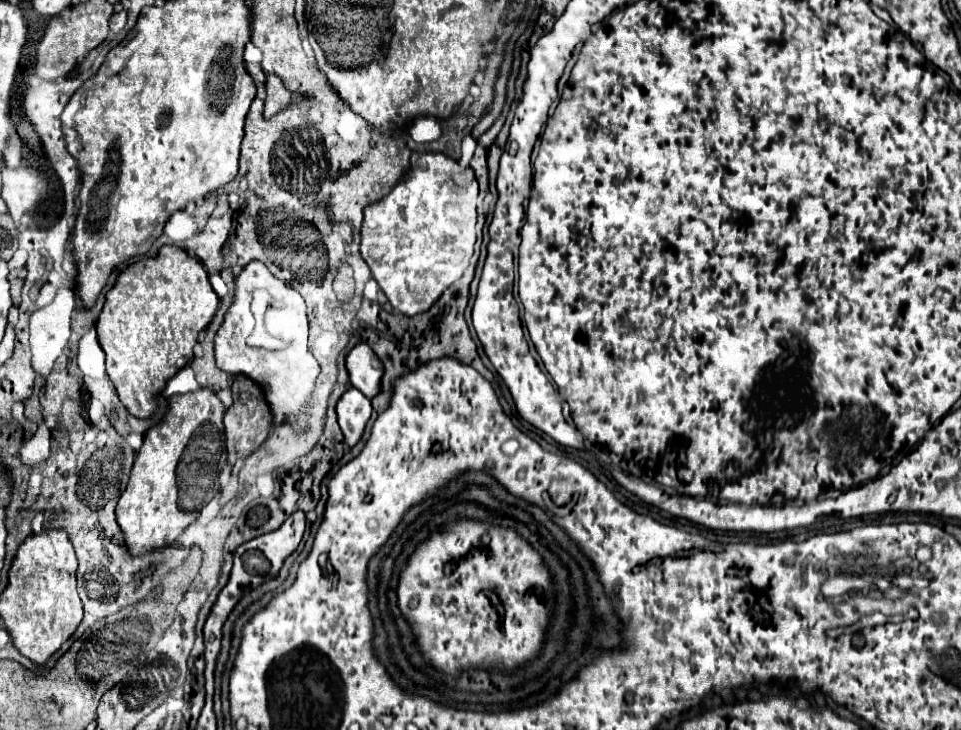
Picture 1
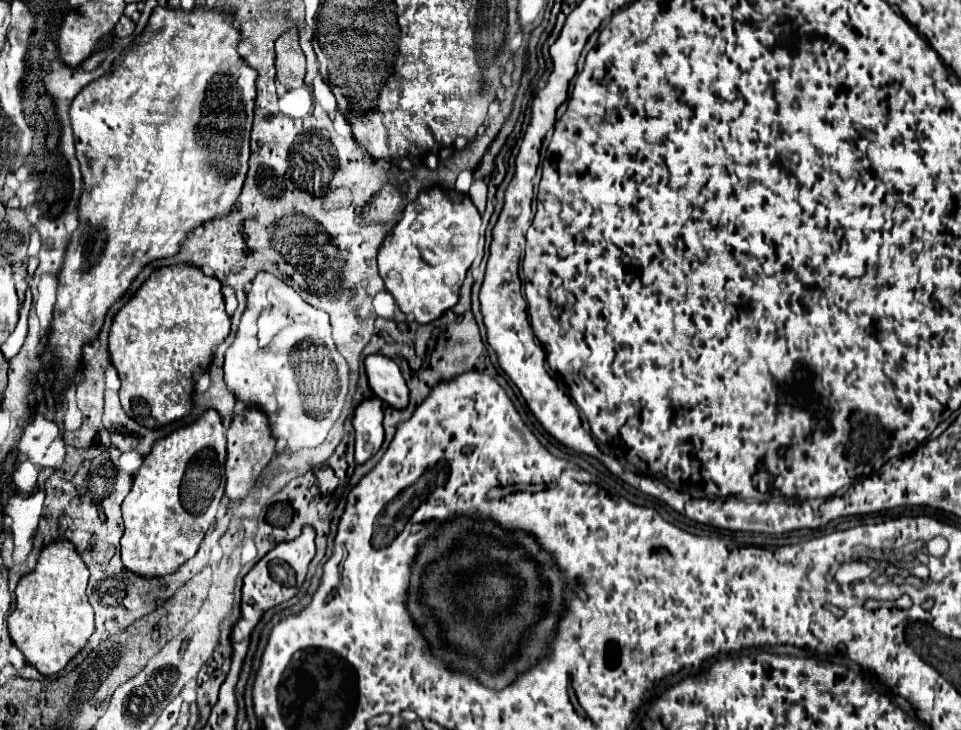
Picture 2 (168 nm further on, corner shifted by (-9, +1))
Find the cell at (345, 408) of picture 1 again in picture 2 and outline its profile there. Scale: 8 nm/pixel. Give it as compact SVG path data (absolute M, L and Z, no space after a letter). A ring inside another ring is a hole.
M378 397L364 399L354 409L354 443L356 443L356 463L368 461L384 441L382 427L382 401Z

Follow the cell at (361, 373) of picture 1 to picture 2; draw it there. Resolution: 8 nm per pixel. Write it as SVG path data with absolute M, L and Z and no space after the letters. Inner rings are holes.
M368 355L364 365L374 395L390 407L404 409L408 405L408 387L398 365L386 355Z

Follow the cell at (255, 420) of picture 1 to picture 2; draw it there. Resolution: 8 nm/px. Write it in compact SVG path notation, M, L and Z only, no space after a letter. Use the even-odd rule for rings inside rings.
M244 407L240 415L234 415L228 427L228 457L226 457L226 495L230 501L240 501L248 495L250 487L254 485L260 471L270 463L274 457L276 439L270 433L268 415L256 407Z

